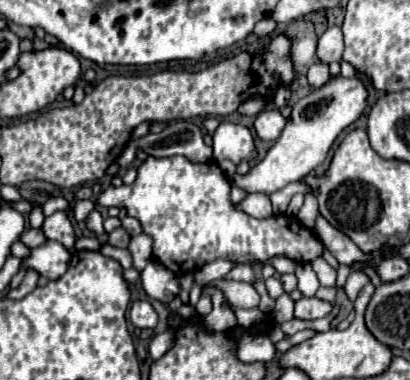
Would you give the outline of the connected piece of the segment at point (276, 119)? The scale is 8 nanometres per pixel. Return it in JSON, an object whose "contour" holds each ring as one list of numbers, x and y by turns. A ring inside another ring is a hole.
{"contour":[[266,109,262,111,256,121,254,121,254,129,256,129,256,135,264,141,276,141,282,133,286,125,286,119,280,115,278,109]]}

